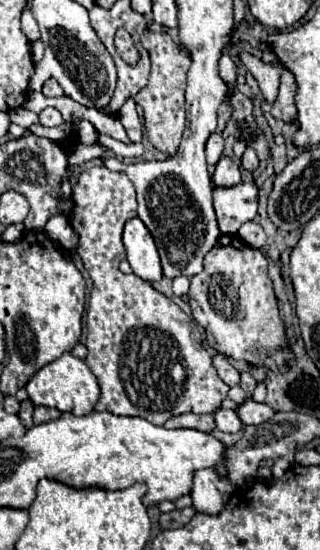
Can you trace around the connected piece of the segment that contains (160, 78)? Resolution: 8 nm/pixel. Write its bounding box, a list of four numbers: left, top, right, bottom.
[133,41,189,155]

